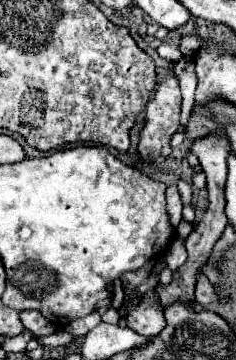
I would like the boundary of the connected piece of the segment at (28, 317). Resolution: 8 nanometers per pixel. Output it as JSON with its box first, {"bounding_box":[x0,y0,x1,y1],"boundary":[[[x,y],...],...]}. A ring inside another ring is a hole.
{"bounding_box":[20,311,56,336],"boundary":[[[22,311],[20,313],[24,327],[35,336],[48,336],[52,334],[56,327],[42,313],[38,311]]]}

